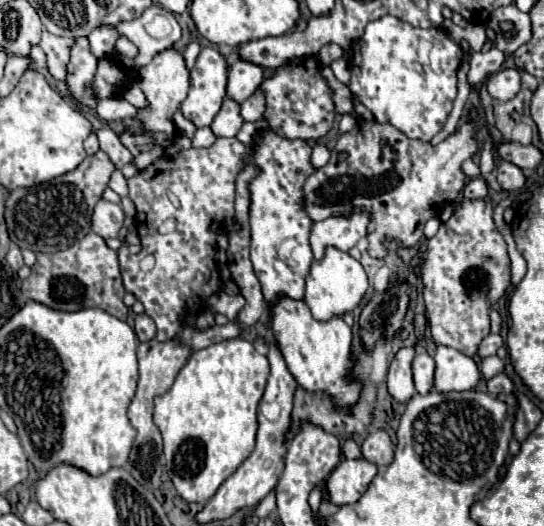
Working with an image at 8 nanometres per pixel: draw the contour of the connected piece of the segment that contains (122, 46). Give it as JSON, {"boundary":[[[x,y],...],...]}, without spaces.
{"boundary":[[[120,36],[115,44],[115,48],[122,54],[130,58],[135,58],[138,54],[136,46],[126,37]]]}

